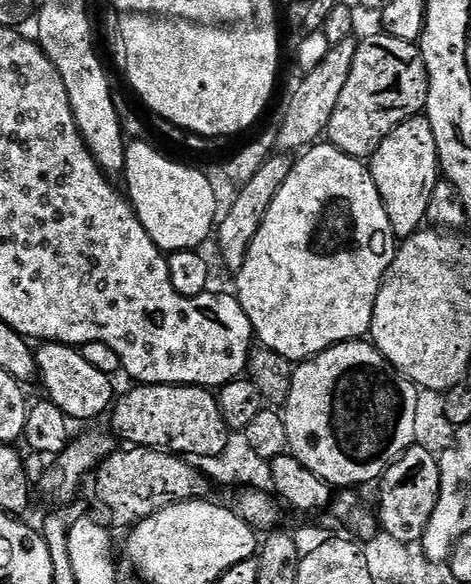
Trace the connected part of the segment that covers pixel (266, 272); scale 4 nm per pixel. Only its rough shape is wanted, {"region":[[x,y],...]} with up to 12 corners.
{"region":[[319,142],[233,292],[293,362],[370,333],[397,237],[364,161]]}

